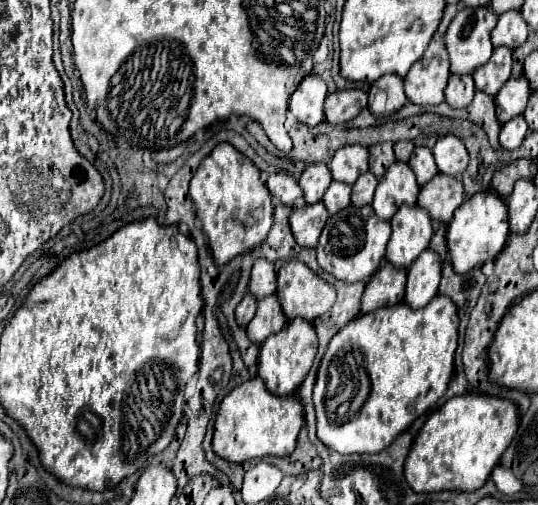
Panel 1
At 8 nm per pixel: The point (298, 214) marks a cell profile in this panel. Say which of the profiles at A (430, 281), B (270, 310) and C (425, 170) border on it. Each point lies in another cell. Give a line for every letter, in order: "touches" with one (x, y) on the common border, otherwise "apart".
A: apart
B: apart
C: apart

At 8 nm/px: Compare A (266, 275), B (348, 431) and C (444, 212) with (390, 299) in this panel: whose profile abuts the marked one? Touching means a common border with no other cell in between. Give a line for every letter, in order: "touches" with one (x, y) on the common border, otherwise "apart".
A: apart
B: touches (382, 307)
C: apart

